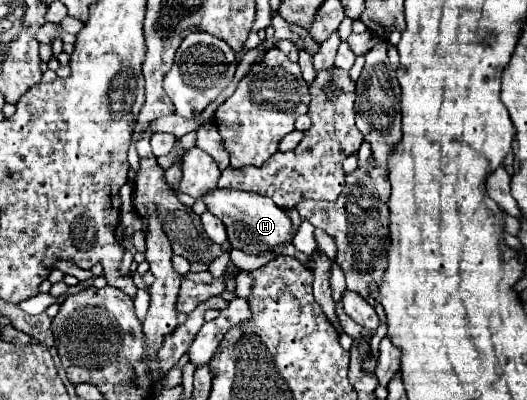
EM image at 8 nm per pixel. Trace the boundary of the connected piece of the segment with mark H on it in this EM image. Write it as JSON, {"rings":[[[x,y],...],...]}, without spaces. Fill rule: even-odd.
{"rings":[[[212,190],[202,198],[208,206],[208,210],[218,216],[228,232],[228,242],[232,248],[238,248],[246,254],[270,254],[274,252],[274,248],[290,244],[294,238],[294,226],[292,220],[288,218],[288,214],[278,208],[272,200],[268,200],[266,196],[256,196],[252,192],[244,192],[244,190]]]}

